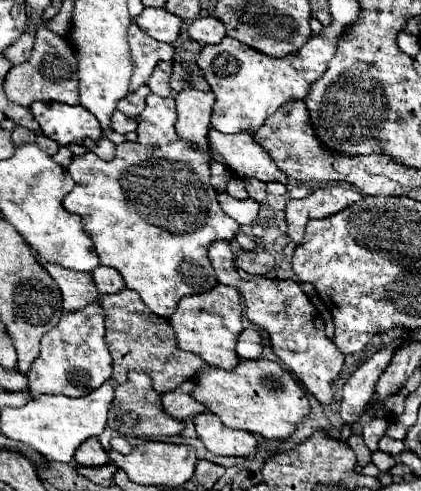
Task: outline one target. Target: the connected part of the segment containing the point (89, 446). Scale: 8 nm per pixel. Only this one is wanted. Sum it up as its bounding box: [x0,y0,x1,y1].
[74,437,110,467]

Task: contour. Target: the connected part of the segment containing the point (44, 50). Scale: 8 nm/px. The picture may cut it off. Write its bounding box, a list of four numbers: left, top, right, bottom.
[4,23,78,107]

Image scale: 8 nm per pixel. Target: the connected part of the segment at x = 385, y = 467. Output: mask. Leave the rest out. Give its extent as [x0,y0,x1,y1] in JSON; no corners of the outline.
[372,451,396,473]

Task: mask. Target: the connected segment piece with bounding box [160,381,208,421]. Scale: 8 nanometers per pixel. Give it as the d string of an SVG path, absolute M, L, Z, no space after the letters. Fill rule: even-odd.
M184 381L180 387L176 387L176 391L160 395L162 409L164 409L166 415L170 415L172 419L184 421L184 419L190 419L194 415L200 415L200 413L208 411L204 405L200 405L192 399L192 395L190 395L192 389L194 389L192 385L194 385L192 381Z

